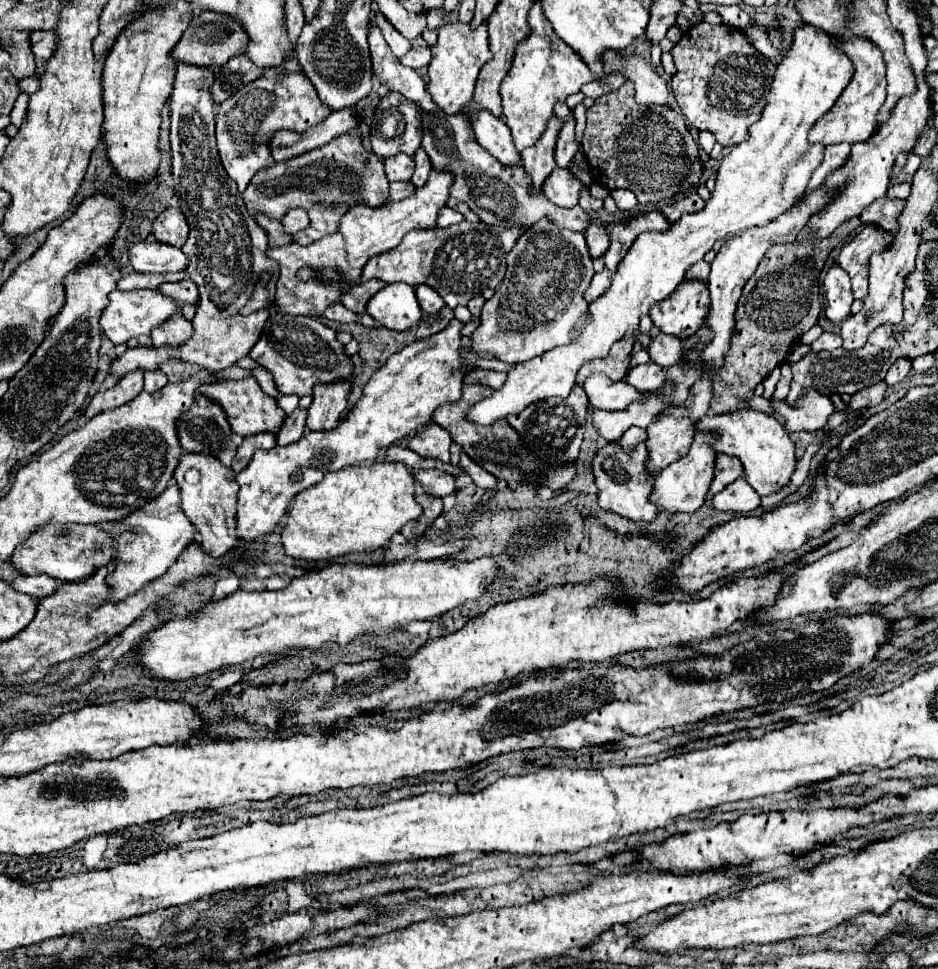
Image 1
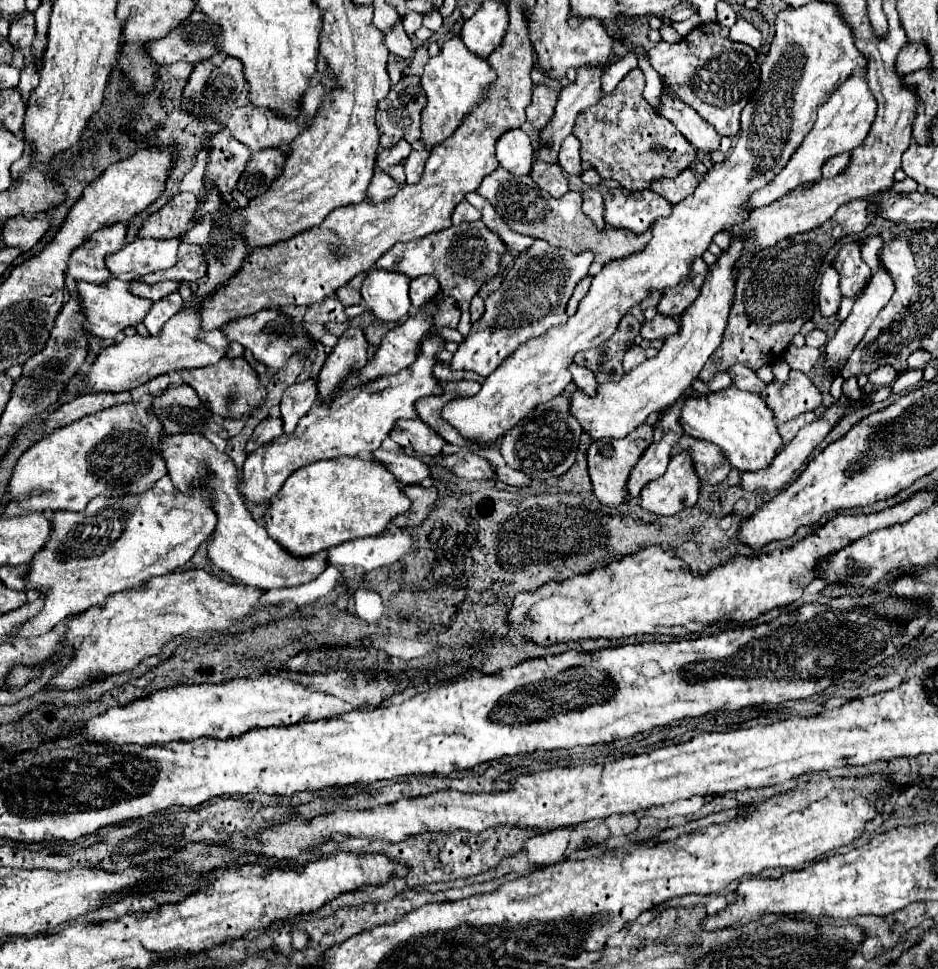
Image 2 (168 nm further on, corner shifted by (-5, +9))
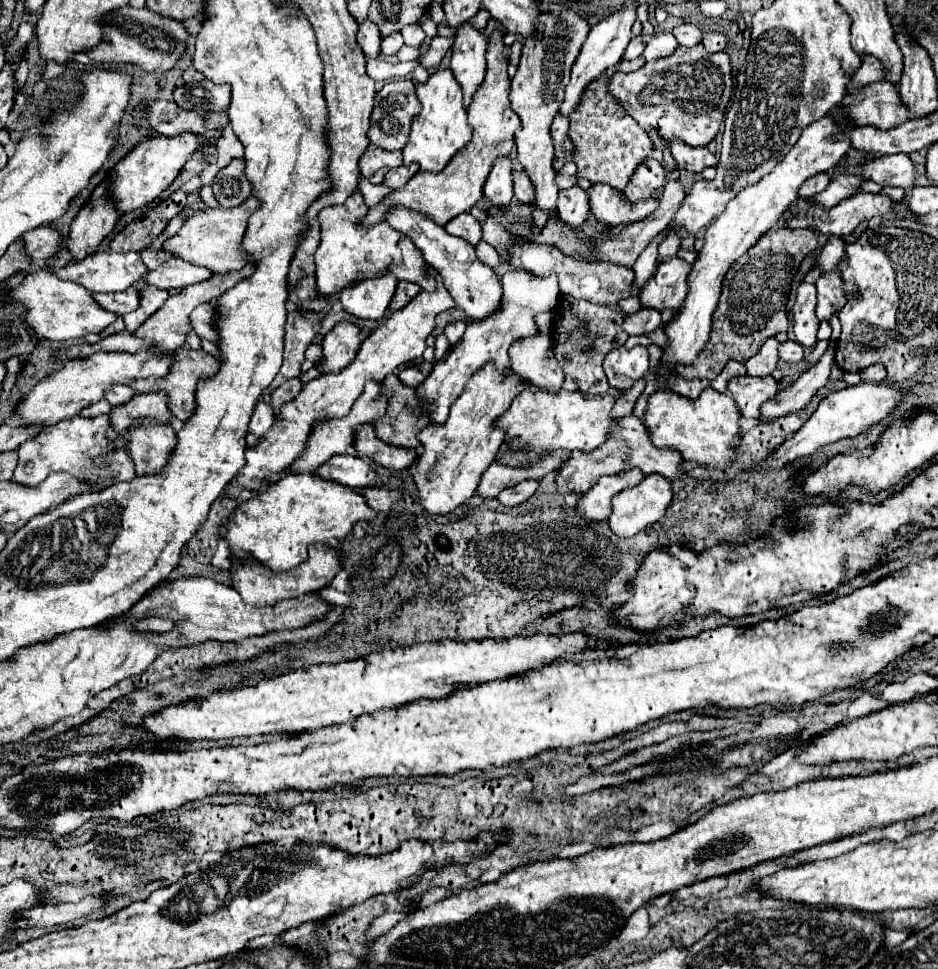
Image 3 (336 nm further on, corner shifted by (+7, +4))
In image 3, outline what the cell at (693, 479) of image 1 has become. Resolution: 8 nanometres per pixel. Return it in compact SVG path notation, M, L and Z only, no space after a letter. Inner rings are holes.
M649 474L637 486L615 494L615 498L611 500L611 516L607 518L607 524L613 530L613 534L617 534L619 538L633 538L637 532L645 530L647 526L659 522L665 516L671 498L673 490L669 480L663 478L661 474Z

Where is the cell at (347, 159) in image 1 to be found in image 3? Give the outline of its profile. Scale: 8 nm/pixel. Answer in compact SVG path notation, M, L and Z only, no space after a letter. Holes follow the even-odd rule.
M235 158L229 166L217 172L213 182L213 194L221 208L235 208L251 196L251 184L243 174L243 166L243 158Z

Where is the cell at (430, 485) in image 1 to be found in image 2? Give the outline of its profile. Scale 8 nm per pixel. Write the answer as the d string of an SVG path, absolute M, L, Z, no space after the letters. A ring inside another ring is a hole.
M377 449L371 455L373 455L373 459L387 465L391 469L391 473L395 473L395 477L399 479L401 485L421 483L431 477L431 469L423 461L419 461L417 457L409 457L403 453L391 453L385 449Z

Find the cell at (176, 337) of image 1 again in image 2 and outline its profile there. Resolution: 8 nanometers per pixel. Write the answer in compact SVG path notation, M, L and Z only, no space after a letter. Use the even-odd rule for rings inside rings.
M171 293L171 295L167 295L167 297L163 297L163 299L159 299L159 301L153 303L153 307L151 307L151 311L147 313L147 317L145 317L143 323L145 323L145 327L149 329L151 335L159 335L161 329L163 329L163 325L165 325L175 313L179 313L181 307L183 307L181 295L179 295L179 293Z

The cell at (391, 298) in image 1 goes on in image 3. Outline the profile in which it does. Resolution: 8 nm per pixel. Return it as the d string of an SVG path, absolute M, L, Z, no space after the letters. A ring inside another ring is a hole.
M385 274L345 288L339 294L339 302L345 308L345 312L357 318L383 320L387 306L395 294L395 288L397 278L393 278L393 274Z

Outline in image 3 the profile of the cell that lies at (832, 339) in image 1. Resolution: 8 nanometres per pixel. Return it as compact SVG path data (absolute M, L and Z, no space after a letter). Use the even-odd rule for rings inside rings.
M787 340L779 346L779 358L783 362L799 362L799 360L803 360L803 348L797 342Z

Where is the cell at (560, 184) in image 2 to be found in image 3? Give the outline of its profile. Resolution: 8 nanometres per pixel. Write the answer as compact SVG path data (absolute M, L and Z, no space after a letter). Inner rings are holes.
M515 170L513 174L513 194L517 202L531 202L531 198L535 196L535 192L531 190L531 180L527 178L527 174L523 174L523 170Z

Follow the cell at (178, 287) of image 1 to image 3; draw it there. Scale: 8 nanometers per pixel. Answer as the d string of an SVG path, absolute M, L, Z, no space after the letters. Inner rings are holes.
M131 286L123 292L115 292L115 294L91 294L91 296L103 310L113 312L117 316L123 316L123 314L135 310L135 306L139 306L137 286Z

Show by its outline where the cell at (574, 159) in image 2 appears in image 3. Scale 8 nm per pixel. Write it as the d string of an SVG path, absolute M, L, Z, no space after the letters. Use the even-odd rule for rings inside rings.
M557 112L555 120L553 120L553 126L551 126L551 136L553 136L553 140L555 140L555 154L557 154L557 156L563 156L561 142L565 142L565 140L569 138L567 132L569 132L569 120L567 120L563 114Z

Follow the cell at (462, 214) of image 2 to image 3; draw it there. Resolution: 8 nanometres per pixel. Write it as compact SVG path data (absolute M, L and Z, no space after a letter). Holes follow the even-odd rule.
M469 212L455 216L451 222L445 224L445 230L451 236L471 242L471 246L477 246L481 242L481 224Z

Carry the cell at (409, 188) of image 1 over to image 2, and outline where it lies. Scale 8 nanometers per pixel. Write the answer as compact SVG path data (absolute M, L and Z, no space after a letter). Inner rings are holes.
M375 169L375 175L373 175L371 185L369 185L367 191L369 191L369 199L371 199L373 203L379 203L379 201L383 201L383 199L387 199L387 197L393 197L401 187L403 187L403 185L397 183L397 181L393 181L391 175L387 175L385 171Z

